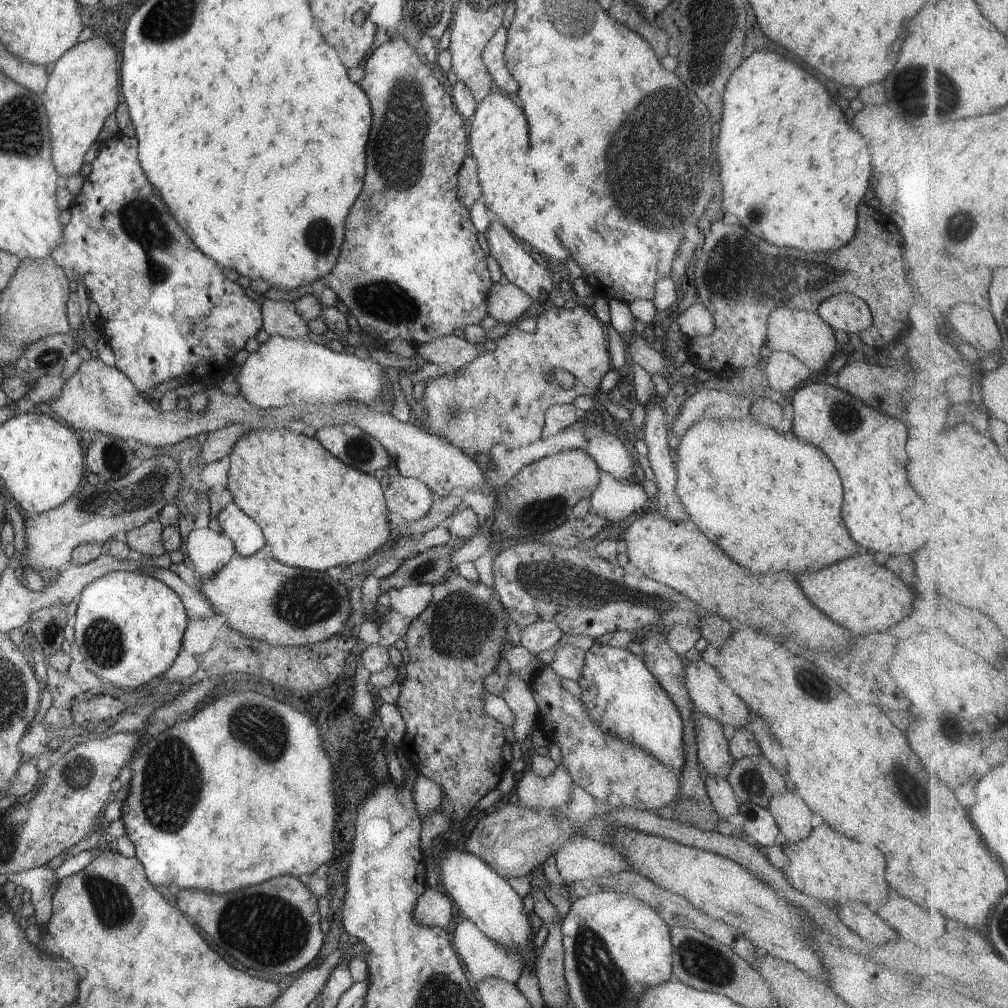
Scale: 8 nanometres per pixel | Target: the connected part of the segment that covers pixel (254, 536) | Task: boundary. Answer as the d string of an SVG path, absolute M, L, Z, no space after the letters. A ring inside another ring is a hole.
M234 501L220 512L218 524L222 532L232 540L235 553L239 556L251 556L266 545L264 534L258 528L258 524L252 518L248 518Z

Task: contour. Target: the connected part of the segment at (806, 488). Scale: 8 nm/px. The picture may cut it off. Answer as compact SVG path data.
M753 414L734 421L696 421L679 441L677 493L690 520L734 562L754 574L784 571L796 576L806 571L821 571L834 562L863 551L850 538L848 527L840 516L840 476L834 464L818 447L805 443L791 431L779 433L772 426L755 420Z

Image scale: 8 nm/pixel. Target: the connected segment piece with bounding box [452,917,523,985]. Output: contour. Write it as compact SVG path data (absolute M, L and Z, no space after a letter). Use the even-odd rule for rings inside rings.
M464 917L464 920L456 925L453 936L455 952L466 964L466 968L474 982L484 980L486 976L494 976L494 978L500 978L516 985L523 968L522 960L518 960L516 952L512 952L512 950L496 944L494 940L490 940L470 918Z

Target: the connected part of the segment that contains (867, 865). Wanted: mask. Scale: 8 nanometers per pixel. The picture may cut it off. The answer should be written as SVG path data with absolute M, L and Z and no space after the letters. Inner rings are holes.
M828 824L812 828L812 832L798 842L786 840L782 852L788 856L788 868L781 870L788 882L804 894L820 898L832 905L845 900L884 904L888 900L888 884L884 880L886 860L874 846L846 840Z

